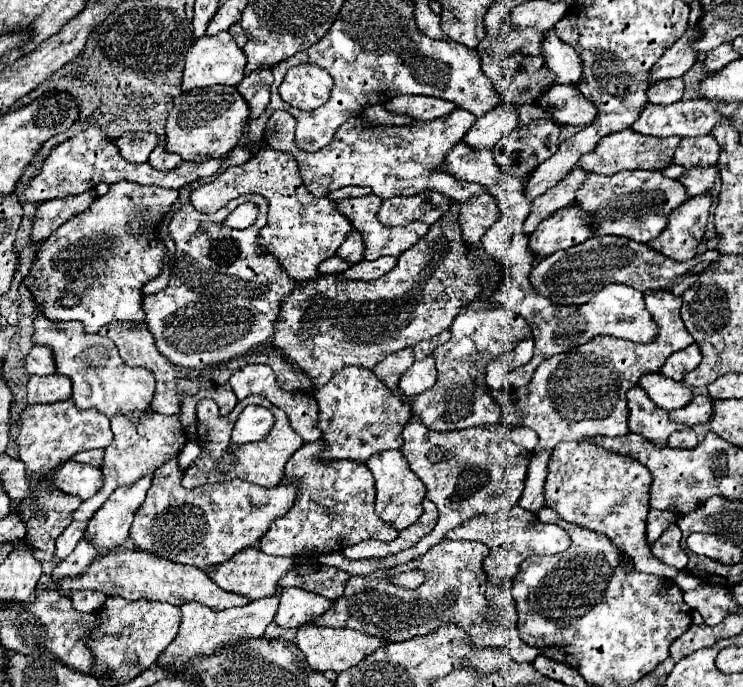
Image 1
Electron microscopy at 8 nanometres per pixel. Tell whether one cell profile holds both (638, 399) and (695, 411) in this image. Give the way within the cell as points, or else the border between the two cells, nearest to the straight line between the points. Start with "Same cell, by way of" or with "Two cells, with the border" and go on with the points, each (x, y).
Two cells, with the border (669, 411), (669, 419), (672, 419), (674, 422), (681, 422), (682, 424), (687, 424), (690, 428)

